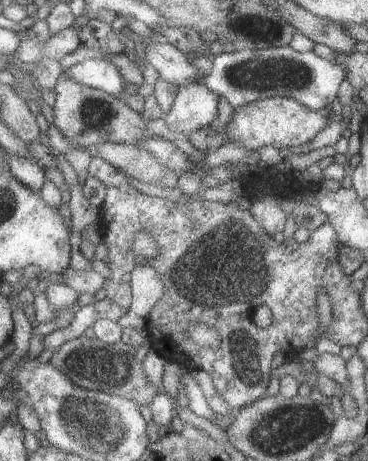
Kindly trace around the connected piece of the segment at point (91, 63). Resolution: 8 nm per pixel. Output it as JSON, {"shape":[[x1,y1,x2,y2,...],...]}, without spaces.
{"shape":[[85,59,65,68,64,72,82,85,106,90,110,95,125,98,123,86,127,83,126,78,107,59]]}

